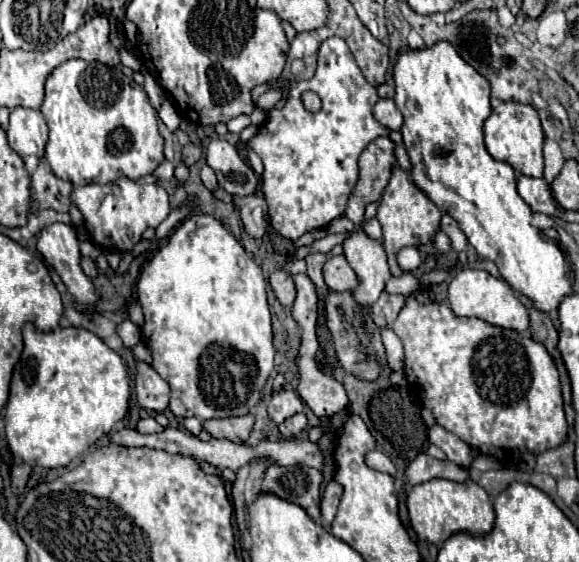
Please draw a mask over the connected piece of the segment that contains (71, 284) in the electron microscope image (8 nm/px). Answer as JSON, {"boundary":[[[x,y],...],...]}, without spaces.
{"boundary":[[[62,222],[44,226],[38,234],[38,252],[44,256],[46,264],[58,272],[68,292],[74,296],[78,310],[96,302],[94,284],[78,264],[80,244],[72,226]]]}

